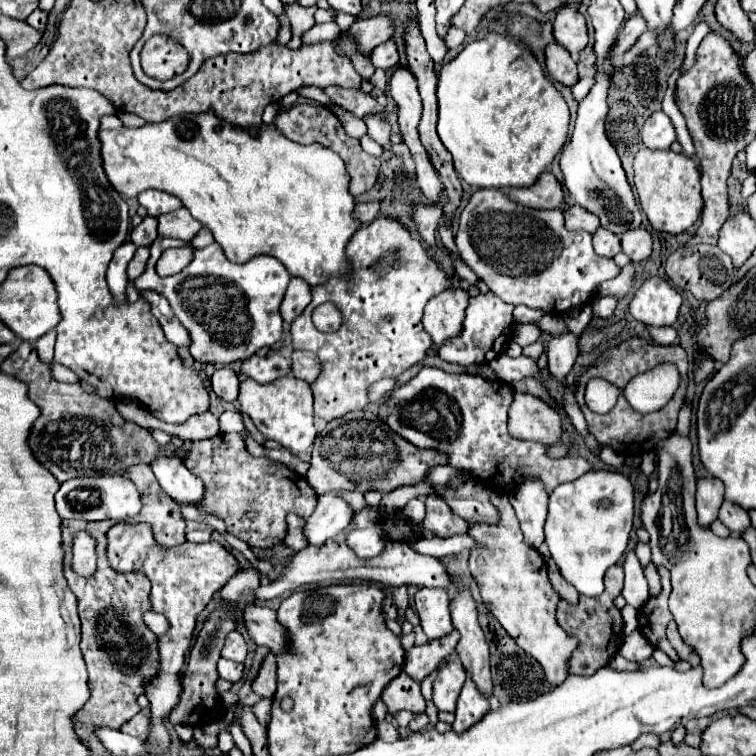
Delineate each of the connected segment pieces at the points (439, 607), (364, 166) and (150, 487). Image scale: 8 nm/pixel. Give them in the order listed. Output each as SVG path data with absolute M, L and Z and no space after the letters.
M422 588L416 592L416 612L426 636L446 636L452 632L450 598L444 588Z
M296 104L284 112L280 112L276 118L274 118L274 126L290 140L298 142L298 144L322 144L330 150L334 150L336 154L340 154L340 158L344 160L346 164L346 170L350 172L350 194L352 196L362 196L364 192L368 192L370 188L374 188L376 180L378 180L378 174L380 174L380 160L366 154L360 146L360 142L356 138L350 138L346 132L344 132L344 126L340 124L340 120L336 116L332 116L332 110L326 108L326 106L320 106L320 104Z
M138 464L128 470L128 478L132 478L142 496L142 510L132 522L148 522L154 538L166 548L186 542L186 520L180 506L156 484L152 468L148 468L148 464Z

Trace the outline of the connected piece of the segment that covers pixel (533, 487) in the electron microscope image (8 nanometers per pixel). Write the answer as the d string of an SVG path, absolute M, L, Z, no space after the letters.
M528 478L514 492L510 492L510 504L516 510L526 544L538 548L544 542L544 522L548 512L548 492L544 482Z

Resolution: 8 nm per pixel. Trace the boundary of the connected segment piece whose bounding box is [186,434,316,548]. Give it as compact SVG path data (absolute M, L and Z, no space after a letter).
M218 434L216 438L210 438L210 440L192 442L186 468L198 478L202 478L206 484L206 498L202 502L202 508L206 512L218 514L228 524L228 530L234 536L238 536L240 540L244 540L248 546L254 546L254 548L272 548L278 542L282 542L288 530L286 516L290 512L302 518L308 518L316 508L316 492L312 492L304 476L292 472L282 462L274 462L264 456L262 458L250 456L244 446L244 440L238 434Z

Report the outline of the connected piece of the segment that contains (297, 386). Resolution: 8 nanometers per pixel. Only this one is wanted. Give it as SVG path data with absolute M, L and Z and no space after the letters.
M284 376L272 384L258 384L252 378L240 382L238 412L250 416L250 420L264 434L264 438L282 444L292 454L300 454L312 446L312 438L316 436L312 404L314 396L310 386L294 376Z

